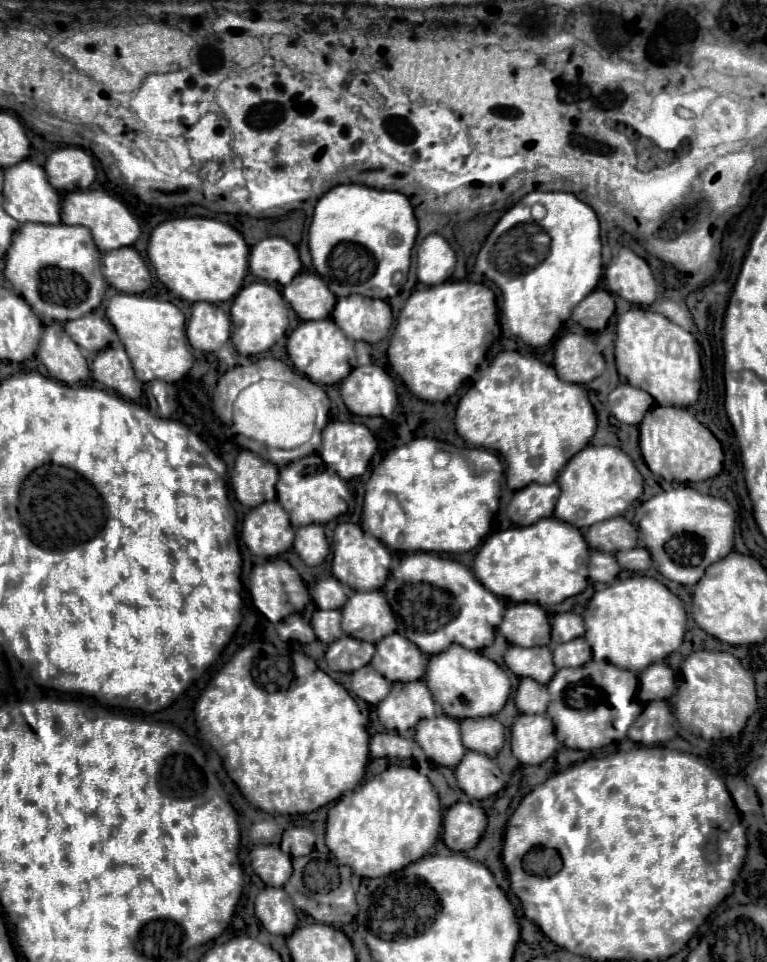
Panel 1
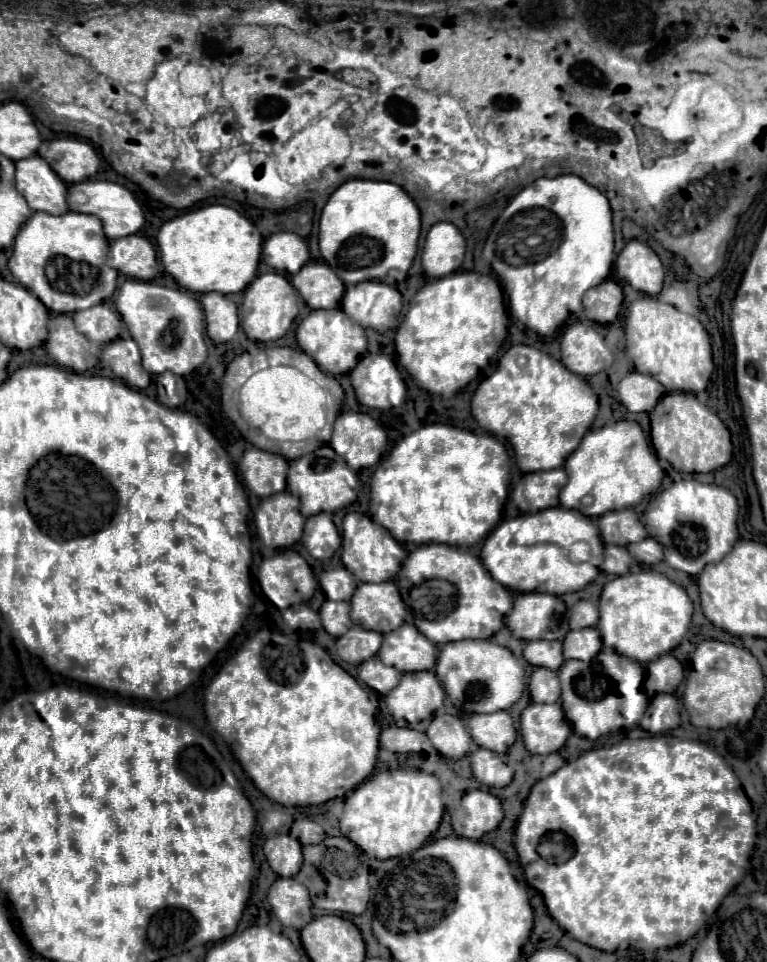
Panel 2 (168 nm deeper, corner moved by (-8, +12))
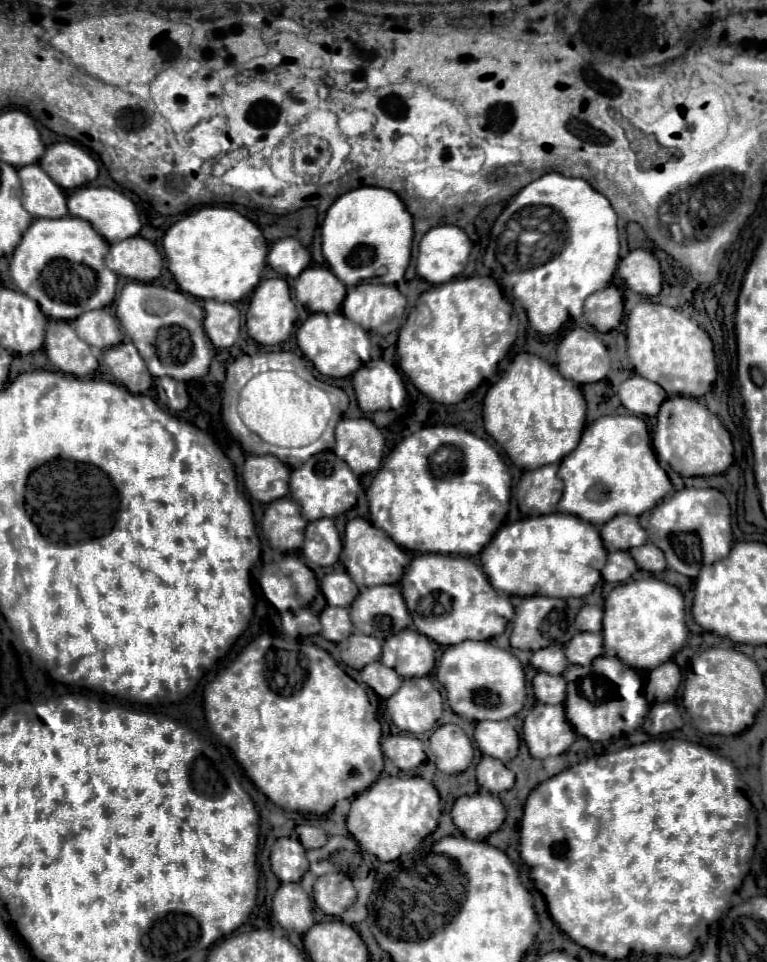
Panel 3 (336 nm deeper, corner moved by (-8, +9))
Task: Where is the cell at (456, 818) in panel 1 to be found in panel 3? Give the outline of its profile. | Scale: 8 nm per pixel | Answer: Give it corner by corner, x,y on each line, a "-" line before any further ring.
480,788
474,795
458,797
450,815
462,835
474,841
484,841
490,833
500,829
506,811
496,795

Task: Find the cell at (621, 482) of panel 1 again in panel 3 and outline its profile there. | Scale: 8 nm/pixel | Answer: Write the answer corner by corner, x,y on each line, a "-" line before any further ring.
602,415
590,423
580,437
580,445
562,459
558,477
564,481
564,493
558,503
558,511
576,515
592,525
602,525
620,513
642,515
672,491
672,483
652,451
648,427
644,419
636,415

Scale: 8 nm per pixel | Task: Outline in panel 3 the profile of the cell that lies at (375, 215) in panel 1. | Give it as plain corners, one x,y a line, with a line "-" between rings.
360,187
338,197
322,223
322,251
334,275
348,287
362,281
398,283
410,263
412,215
396,193
380,187

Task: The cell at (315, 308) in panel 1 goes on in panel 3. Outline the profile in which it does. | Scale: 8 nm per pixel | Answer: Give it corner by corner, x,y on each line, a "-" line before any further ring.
310,265
294,281
296,299
310,311
334,313
340,309
346,287
344,283
324,265

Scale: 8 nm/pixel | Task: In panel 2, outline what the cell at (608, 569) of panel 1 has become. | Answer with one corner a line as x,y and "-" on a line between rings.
608,544
604,548
604,562
600,564
600,570
608,572
608,574
622,576
622,574
628,574
632,562
634,562
634,558
630,556
630,552
624,546

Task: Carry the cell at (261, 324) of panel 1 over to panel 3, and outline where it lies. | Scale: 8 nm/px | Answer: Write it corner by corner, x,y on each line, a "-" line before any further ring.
266,279
260,281
260,285
254,289
254,295
250,299
250,307
246,313
246,327
248,327
248,335
260,343
260,345
276,345
282,343
290,337
290,331
294,327
298,313
296,313
296,305
290,297
290,287
284,279

